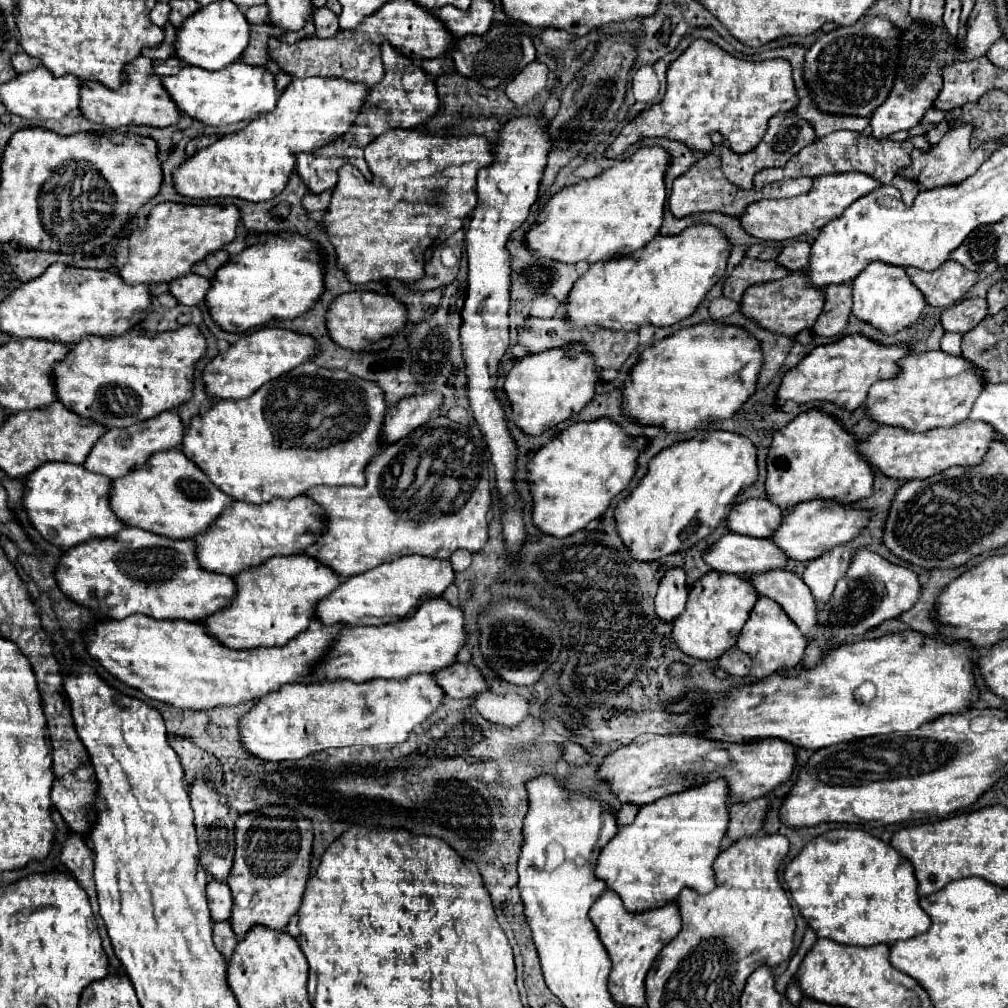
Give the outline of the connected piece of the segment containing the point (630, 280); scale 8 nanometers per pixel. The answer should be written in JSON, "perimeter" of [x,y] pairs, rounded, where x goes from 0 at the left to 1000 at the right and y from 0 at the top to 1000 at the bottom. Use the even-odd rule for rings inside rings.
{"perimeter":[[[690,222],[671,234],[651,234],[643,244],[639,244],[629,254],[607,256],[603,260],[585,262],[585,266],[571,278],[571,284],[563,292],[562,315],[565,325],[595,323],[605,327],[629,329],[641,321],[647,323],[667,323],[679,315],[685,315],[692,302],[698,298],[700,290],[712,280],[720,268],[724,242],[714,232],[714,228],[702,222]]]}

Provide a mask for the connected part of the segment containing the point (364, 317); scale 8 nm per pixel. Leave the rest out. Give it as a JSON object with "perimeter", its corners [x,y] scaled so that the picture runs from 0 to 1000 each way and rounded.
{"perimeter":[[[345,290],[335,294],[325,306],[325,333],[345,347],[361,349],[373,337],[391,331],[403,321],[403,306],[389,294],[379,294],[371,290]]]}

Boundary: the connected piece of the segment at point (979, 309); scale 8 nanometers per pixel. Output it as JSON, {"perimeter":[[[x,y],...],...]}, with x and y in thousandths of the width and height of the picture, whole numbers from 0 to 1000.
{"perimeter":[[[958,296],[933,312],[933,321],[937,329],[958,331],[980,312],[978,296]]]}

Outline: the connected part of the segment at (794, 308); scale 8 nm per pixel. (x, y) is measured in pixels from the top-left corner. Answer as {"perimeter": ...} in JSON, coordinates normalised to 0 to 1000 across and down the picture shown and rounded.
{"perimeter":[[[786,270],[776,278],[770,280],[758,280],[744,284],[738,290],[738,296],[734,300],[734,310],[740,315],[746,315],[754,325],[760,325],[768,331],[780,331],[782,335],[790,333],[796,327],[804,327],[813,313],[813,308],[817,304],[817,292],[812,286],[806,286],[800,278],[798,270]]]}

